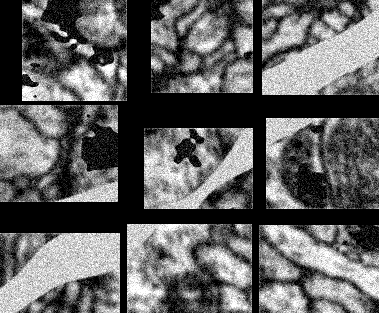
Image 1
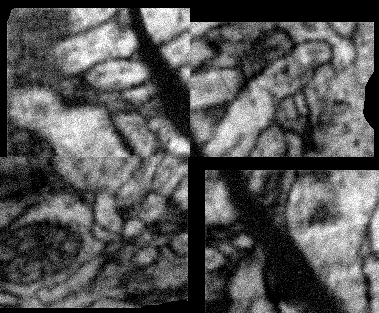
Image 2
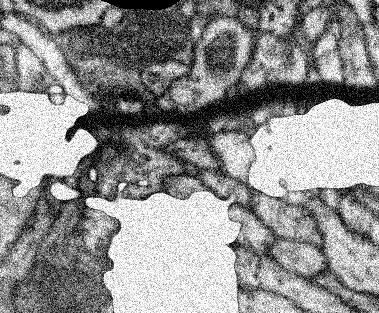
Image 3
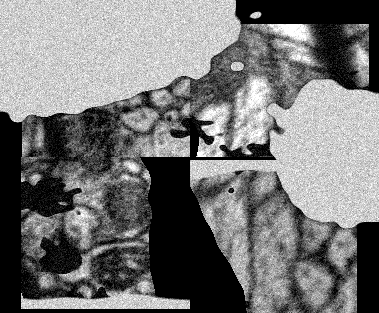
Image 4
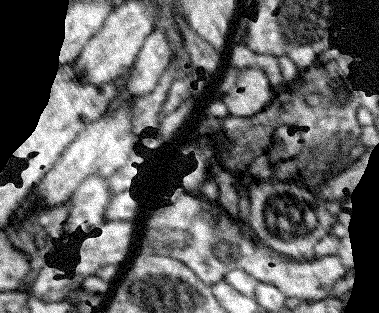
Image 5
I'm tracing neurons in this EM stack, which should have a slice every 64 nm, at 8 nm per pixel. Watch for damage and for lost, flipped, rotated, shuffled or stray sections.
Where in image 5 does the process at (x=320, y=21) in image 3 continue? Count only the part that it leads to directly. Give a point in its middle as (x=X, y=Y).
(x=271, y=300)

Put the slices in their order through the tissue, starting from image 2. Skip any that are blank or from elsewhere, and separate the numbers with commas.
2, 5, 4, 3, 1

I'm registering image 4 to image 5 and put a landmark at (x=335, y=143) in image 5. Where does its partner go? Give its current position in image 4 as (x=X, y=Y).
(x=126, y=196)

